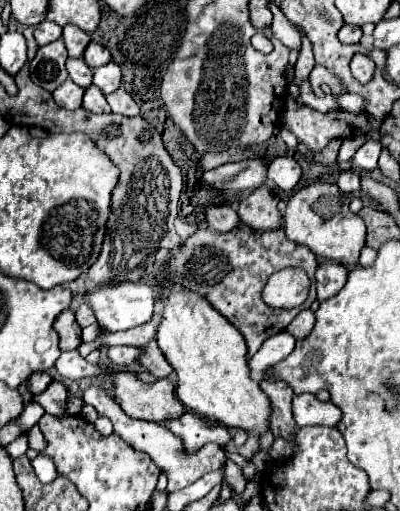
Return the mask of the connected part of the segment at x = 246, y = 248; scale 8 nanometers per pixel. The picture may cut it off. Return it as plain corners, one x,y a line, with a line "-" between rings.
242,224
236,232
228,234
212,234
206,228
198,228
190,236
190,240
178,250
178,254
166,264
166,270
170,272
170,276
174,276
174,282
208,298
208,302
242,332
248,344
248,358
252,358
266,338
284,332
286,326
294,320
294,316
304,309
309,309
310,304
316,300
316,292
312,286
310,296
304,304
292,310
272,310
262,304
260,292
268,276
288,266
304,268
314,284
314,272
318,268
318,262
316,256
306,250
306,246
290,242
282,228
272,232
252,232
246,224

